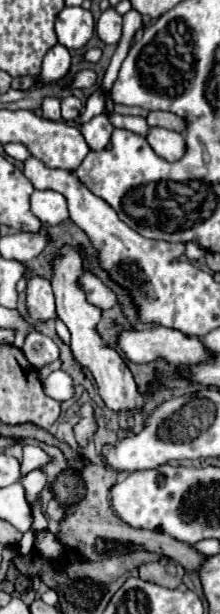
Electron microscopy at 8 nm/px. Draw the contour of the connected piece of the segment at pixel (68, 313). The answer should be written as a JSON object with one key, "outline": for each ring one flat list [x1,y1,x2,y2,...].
{"outline":[[63,245,59,253,51,259,51,287,55,293,55,301,57,301,57,317,67,325,71,333,71,351,75,359,93,375,97,389,99,389,99,397,103,399,107,409,117,411,117,413,141,411,145,405,145,397,137,389,135,379,125,359,111,345,107,345,97,331,101,309,87,303,87,295,83,295,83,287,79,287,79,275,83,273,85,273,83,259,71,245]]}

